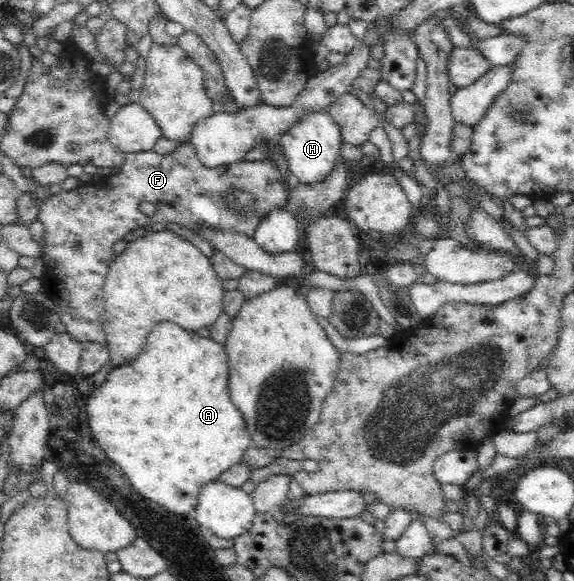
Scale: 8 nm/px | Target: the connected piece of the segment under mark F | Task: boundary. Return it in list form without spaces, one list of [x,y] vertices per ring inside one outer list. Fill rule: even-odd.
[[[190,141],[179,143],[175,148],[173,153],[167,155],[160,155],[154,151],[144,151],[144,152],[131,152],[124,155],[123,163],[112,175],[100,175],[98,171],[92,175],[92,179],[89,183],[80,183],[76,189],[72,190],[61,190],[57,194],[49,194],[46,198],[36,198],[32,192],[29,192],[38,207],[38,220],[43,223],[46,231],[46,249],[44,257],[44,275],[42,277],[43,288],[42,292],[51,300],[58,302],[55,306],[57,310],[60,322],[65,326],[65,331],[67,335],[70,335],[75,341],[79,342],[91,342],[100,343],[106,345],[106,335],[104,332],[104,293],[102,287],[104,286],[106,280],[106,273],[109,267],[113,264],[116,259],[116,255],[113,250],[113,245],[119,241],[119,239],[124,239],[127,233],[135,231],[137,227],[150,226],[152,223],[176,223],[189,231],[197,231],[199,228],[212,228],[217,231],[232,231],[233,233],[240,233],[249,239],[252,239],[255,235],[257,225],[261,222],[263,215],[267,215],[273,208],[278,206],[285,206],[288,202],[288,192],[285,185],[283,185],[283,176],[281,176],[281,170],[277,166],[273,166],[273,162],[269,162],[269,158],[264,160],[245,160],[245,158],[240,159],[239,162],[231,163],[231,165],[215,166],[215,167],[205,167],[196,156],[196,151],[194,150],[193,144]],[[141,203],[151,203],[155,207],[155,212],[152,217],[141,213]]]

